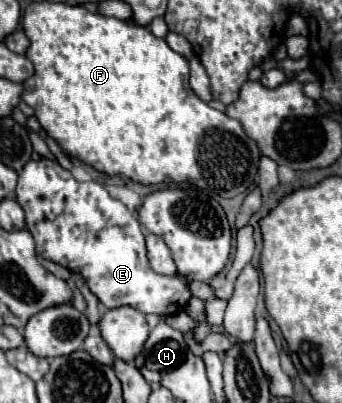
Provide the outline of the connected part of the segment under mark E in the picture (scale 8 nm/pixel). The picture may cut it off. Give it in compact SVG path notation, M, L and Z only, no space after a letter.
M42 158L40 162L30 160L18 174L16 200L24 210L26 228L32 232L36 240L38 256L44 260L52 260L56 264L62 262L62 266L66 266L68 270L80 272L88 288L98 296L98 300L106 308L128 304L136 310L142 310L144 314L154 312L164 316L170 314L172 310L182 310L192 298L188 284L184 284L180 278L164 278L162 274L152 272L146 258L140 222L132 212L128 212L128 208L120 200L110 198L106 188L100 186L98 182L76 182L68 170L46 158Z

